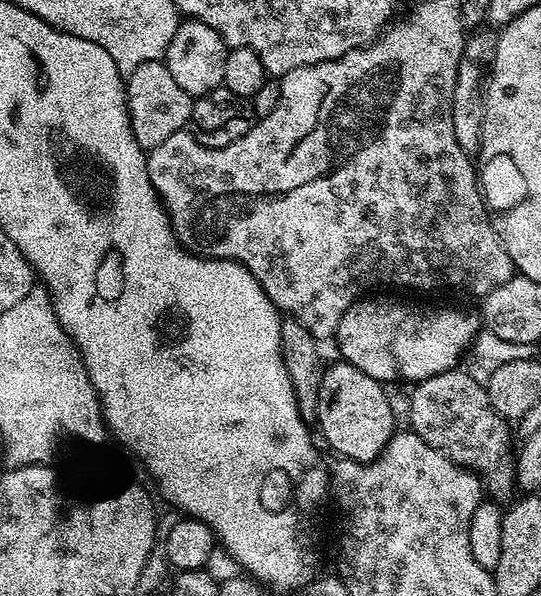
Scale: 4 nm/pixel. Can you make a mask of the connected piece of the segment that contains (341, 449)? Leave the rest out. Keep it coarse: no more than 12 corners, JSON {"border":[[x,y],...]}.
{"border":[[324,369],[318,422],[336,455],[378,458],[397,430],[383,383]]}

